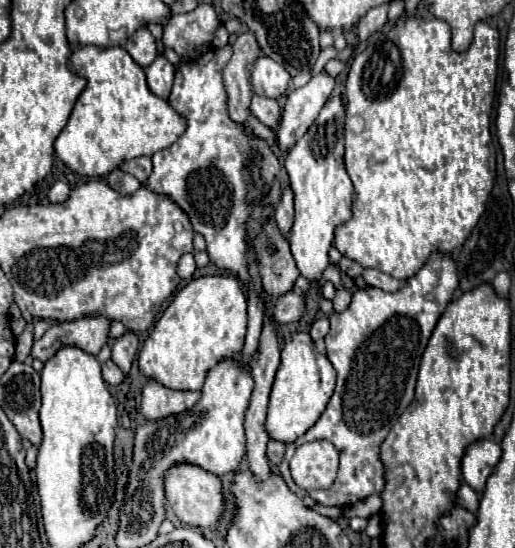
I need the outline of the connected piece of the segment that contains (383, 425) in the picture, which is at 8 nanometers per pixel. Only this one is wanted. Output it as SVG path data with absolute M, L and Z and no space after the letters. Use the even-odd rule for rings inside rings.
M435 255L415 277L407 279L403 289L395 293L385 293L375 287L359 289L353 293L347 311L329 317L331 329L325 337L325 345L327 359L337 371L335 393L319 421L305 435L287 445L285 459L279 465L281 477L297 495L309 495L313 501L327 507L347 507L367 495L381 493L383 463L379 461L379 445L399 419L401 411L411 403L423 349L455 289L455 261L451 261L451 257ZM317 439L327 439L337 447L341 455L339 473L329 489L303 493L291 479L289 459L301 443Z

